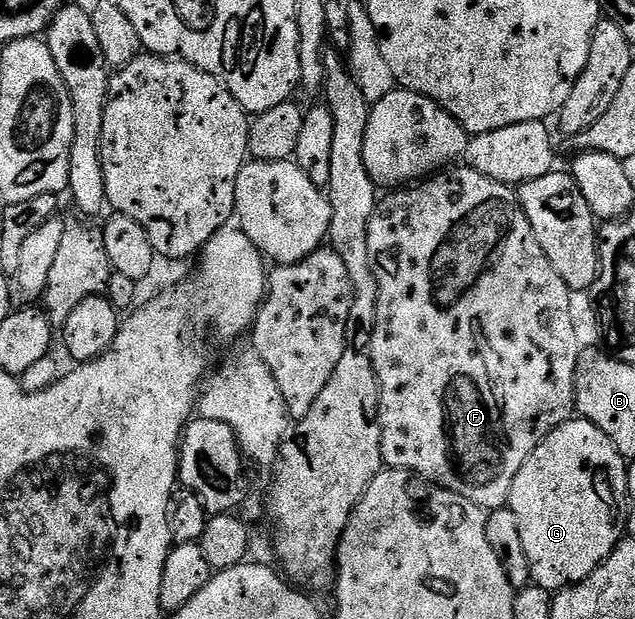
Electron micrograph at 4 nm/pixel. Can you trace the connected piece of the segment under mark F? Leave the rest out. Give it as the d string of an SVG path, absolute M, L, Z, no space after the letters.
M448 167L419 183L397 188L389 197L381 196L370 219L368 242L370 259L378 283L376 326L370 335L370 352L376 378L380 384L380 446L384 464L389 469L417 473L443 489L470 499L485 511L503 509L514 483L514 475L528 456L552 429L573 416L576 404L576 368L580 347L570 319L570 297L573 290L562 283L562 275L554 271L554 263L546 259L546 251L538 243L530 223L520 206L519 196L509 186L467 167Z

